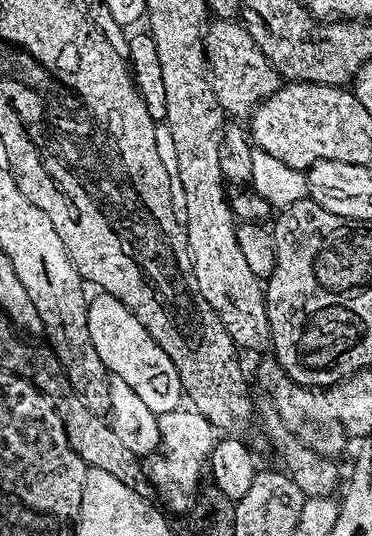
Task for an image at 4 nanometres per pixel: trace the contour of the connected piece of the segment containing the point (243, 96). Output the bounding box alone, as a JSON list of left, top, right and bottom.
[205,18,281,118]

